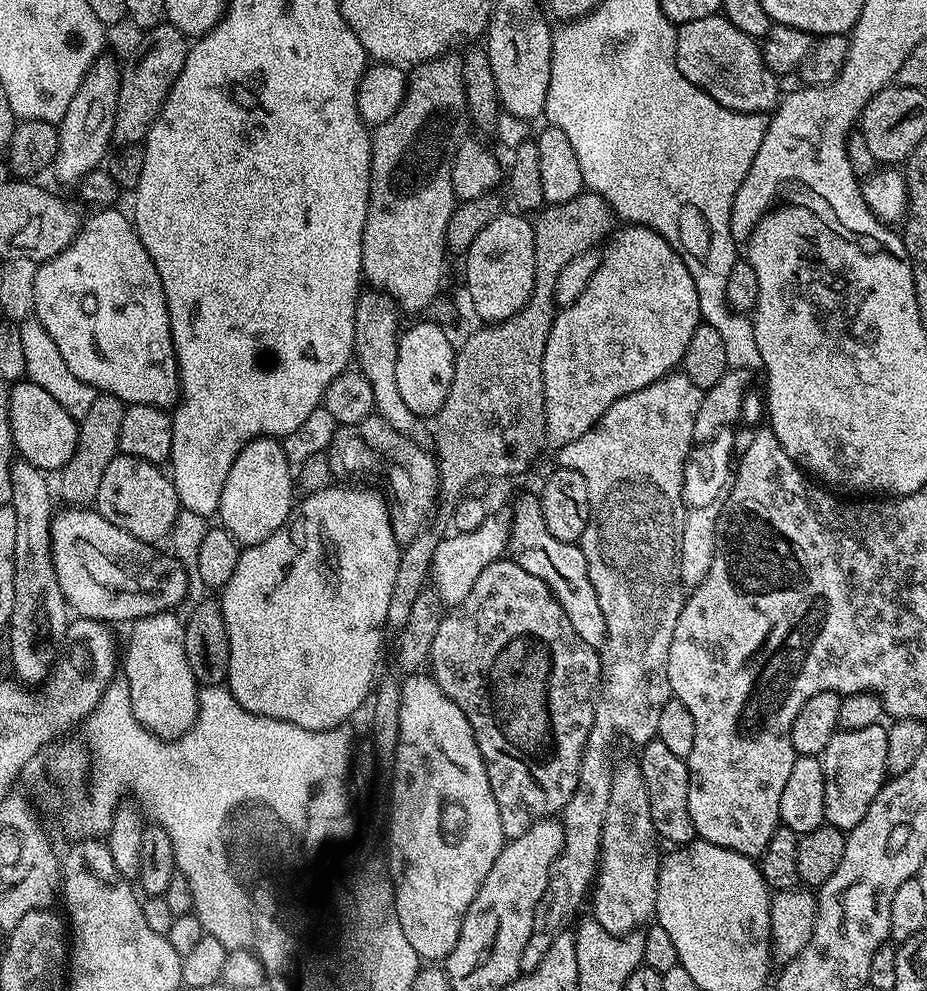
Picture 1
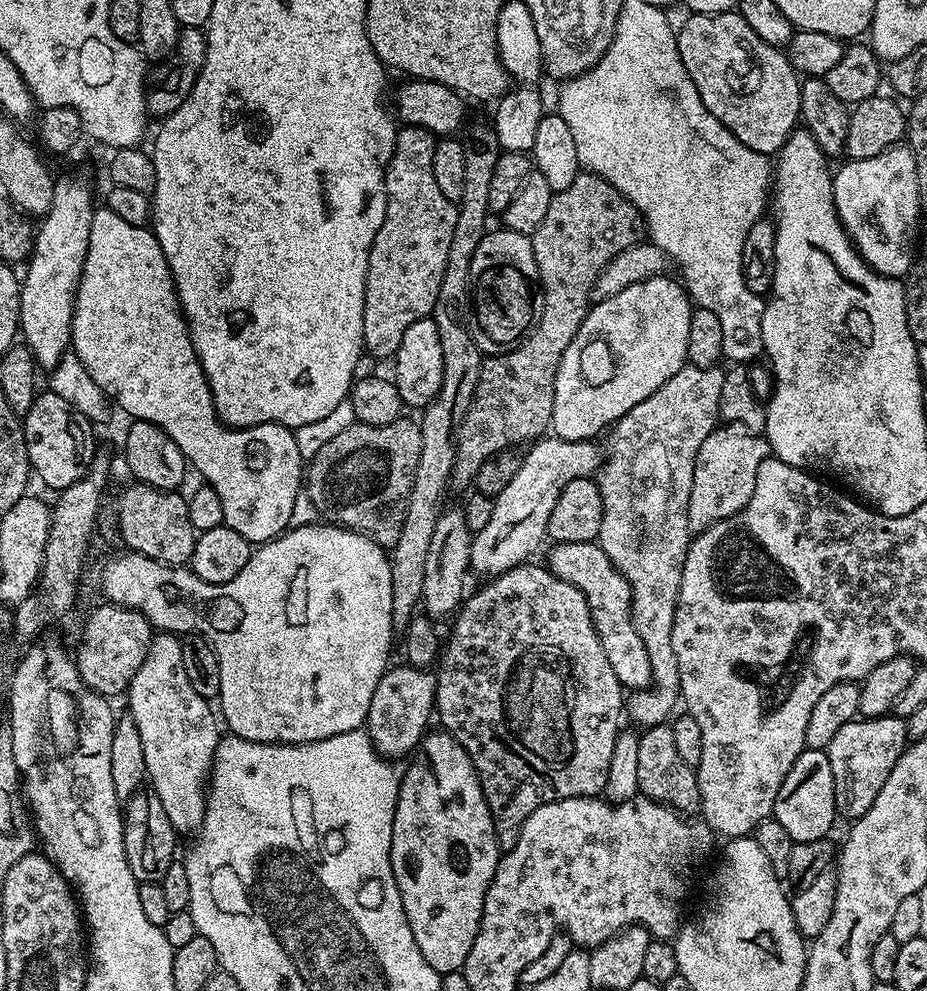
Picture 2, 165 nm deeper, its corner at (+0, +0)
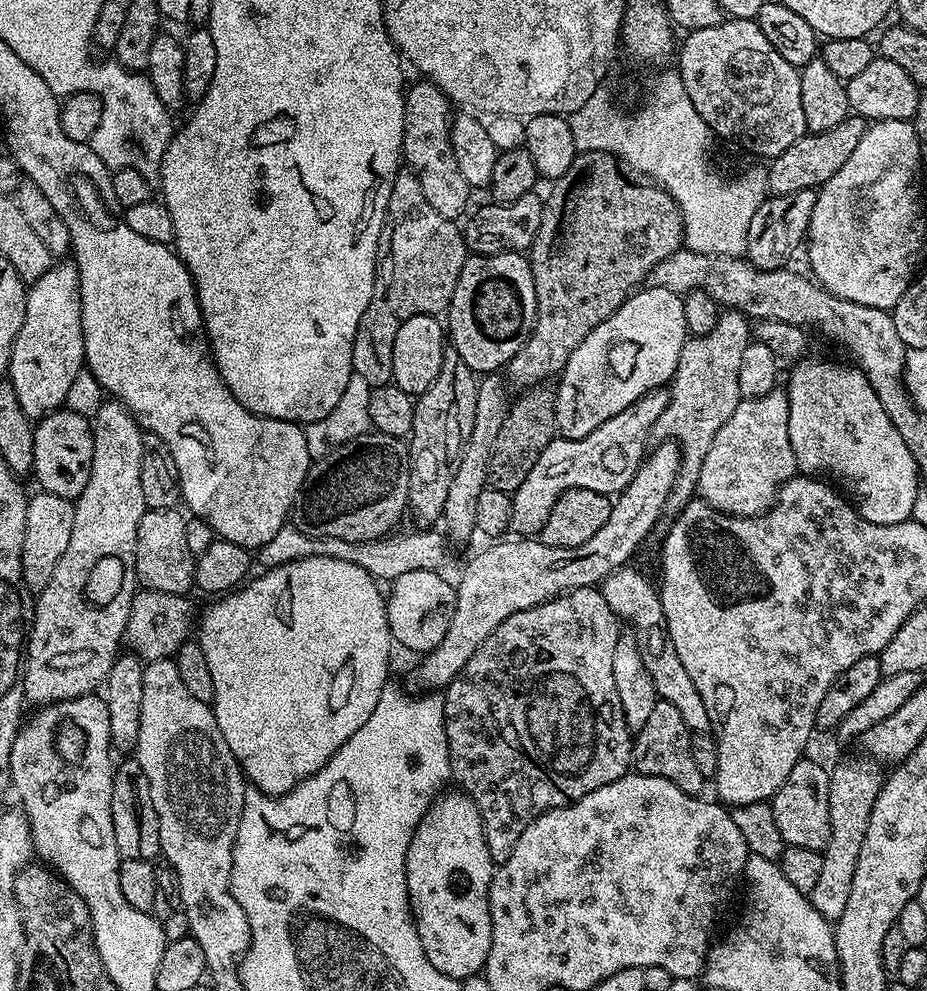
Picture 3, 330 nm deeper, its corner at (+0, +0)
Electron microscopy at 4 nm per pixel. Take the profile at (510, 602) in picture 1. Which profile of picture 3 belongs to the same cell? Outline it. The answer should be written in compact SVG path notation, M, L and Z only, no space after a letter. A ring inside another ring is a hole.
M599 587L575 588L538 606L510 614L510 618L506 618L490 634L490 638L486 638L486 642L482 642L482 646L474 650L474 658L470 658L470 662L466 662L466 666L462 666L460 673L448 683L447 688L443 689L444 729L448 743L450 776L453 781L456 779L460 783L457 785L467 792L474 806L478 806L478 814L482 818L482 830L486 834L486 846L490 850L493 865L499 866L502 862L506 862L506 858L510 858L510 850L518 846L522 830L526 830L526 826L537 820L543 812L564 808L567 804L586 798L586 794L598 790L598 786L606 786L618 778L629 775L634 736L628 731L622 704L618 700L618 686L614 686L614 650L616 643L622 638L619 626L621 627L618 617L610 610Z

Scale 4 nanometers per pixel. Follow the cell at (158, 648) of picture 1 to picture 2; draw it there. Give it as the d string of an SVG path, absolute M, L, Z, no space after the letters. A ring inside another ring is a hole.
M171 632L153 635L146 650L146 658L142 658L142 666L138 666L138 674L134 674L130 682L126 699L128 699L127 711L134 718L134 726L138 726L138 735L142 738L142 750L146 754L148 771L146 780L151 791L156 793L158 802L162 802L162 810L166 810L166 818L170 818L177 833L199 832L208 805L206 781L212 771L212 759L222 738L222 732L216 729L218 716L213 705L204 700L202 694L194 690L194 686L190 686L186 666L182 663L182 640L179 635Z

